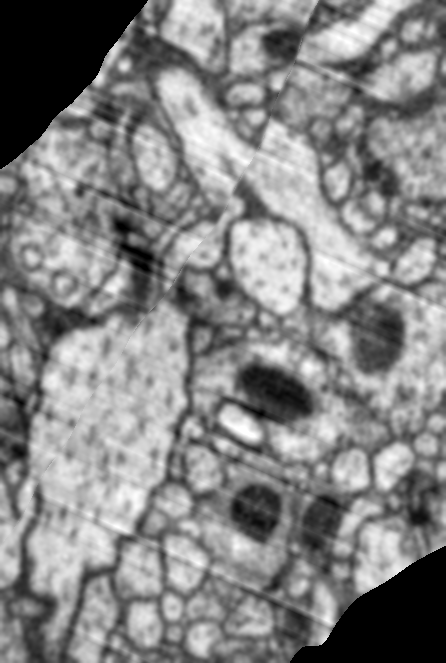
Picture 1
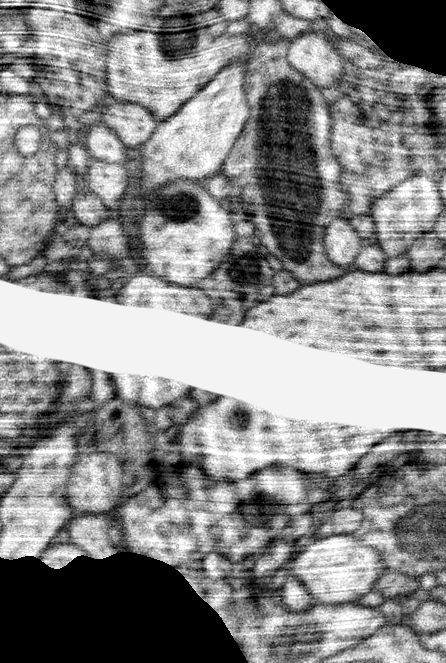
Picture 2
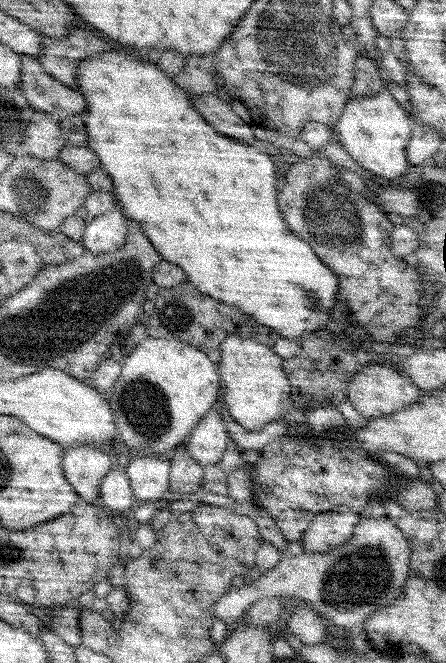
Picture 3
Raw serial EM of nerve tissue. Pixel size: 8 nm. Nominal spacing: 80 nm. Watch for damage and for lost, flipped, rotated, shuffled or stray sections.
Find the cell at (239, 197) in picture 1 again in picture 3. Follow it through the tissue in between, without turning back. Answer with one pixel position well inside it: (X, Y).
(255, 391)

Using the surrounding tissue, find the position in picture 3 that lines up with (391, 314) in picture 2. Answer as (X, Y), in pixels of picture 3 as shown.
(152, 165)

